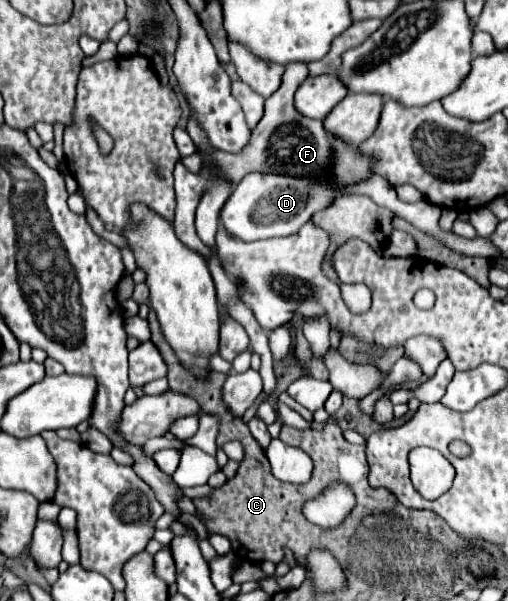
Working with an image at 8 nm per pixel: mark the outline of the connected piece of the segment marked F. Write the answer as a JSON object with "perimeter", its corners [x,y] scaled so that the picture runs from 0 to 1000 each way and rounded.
{"perimeter":[[[573,105],[561,111],[553,145],[522,168],[522,191],[510,208],[498,215],[494,238],[474,258],[455,258],[443,251],[419,251],[415,258],[400,258],[404,285],[415,285],[415,275],[431,275],[435,285],[467,308],[494,285],[541,285],[569,291],[608,291],[632,295],[640,291],[652,271],[652,238],[644,238],[644,221],[636,215],[636,201],[616,201],[596,195],[581,175],[577,158],[585,145],[604,131],[608,118],[600,105]]]}

